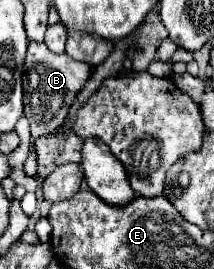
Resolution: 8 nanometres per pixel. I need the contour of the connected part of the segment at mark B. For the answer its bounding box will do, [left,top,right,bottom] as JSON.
[24,43,92,141]

